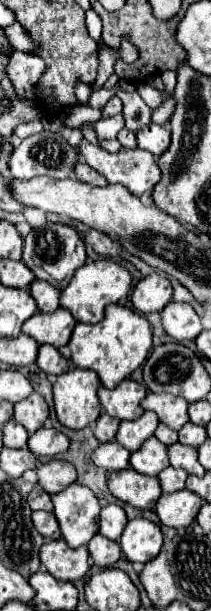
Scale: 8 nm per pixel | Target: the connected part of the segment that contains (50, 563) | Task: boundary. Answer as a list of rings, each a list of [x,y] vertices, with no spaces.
[[[52,540],[46,542],[40,548],[40,562],[42,566],[56,576],[58,580],[74,582],[80,580],[88,572],[88,550],[82,546],[78,550],[70,548],[64,540]]]

